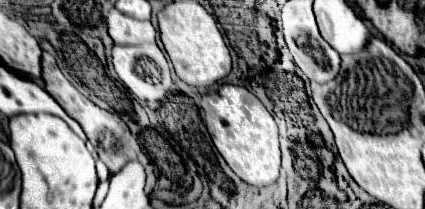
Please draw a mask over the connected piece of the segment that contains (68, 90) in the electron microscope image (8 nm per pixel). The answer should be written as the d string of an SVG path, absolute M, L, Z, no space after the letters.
M43 51L43 81L45 81L45 91L57 99L57 103L67 111L69 117L73 117L85 131L87 139L93 143L97 155L101 161L105 161L105 165L109 167L111 173L117 173L121 167L125 167L125 163L129 163L131 159L137 159L139 163L143 163L145 171L147 171L147 185L145 185L145 191L151 193L153 185L155 185L155 173L153 173L153 163L151 159L143 153L141 145L137 143L137 139L131 135L127 123L117 115L117 113L111 113L111 111L105 111L101 107L97 107L93 101L89 101L85 95L81 95L67 79L65 75L61 73L61 69L57 67L53 55L49 55L47 51Z

